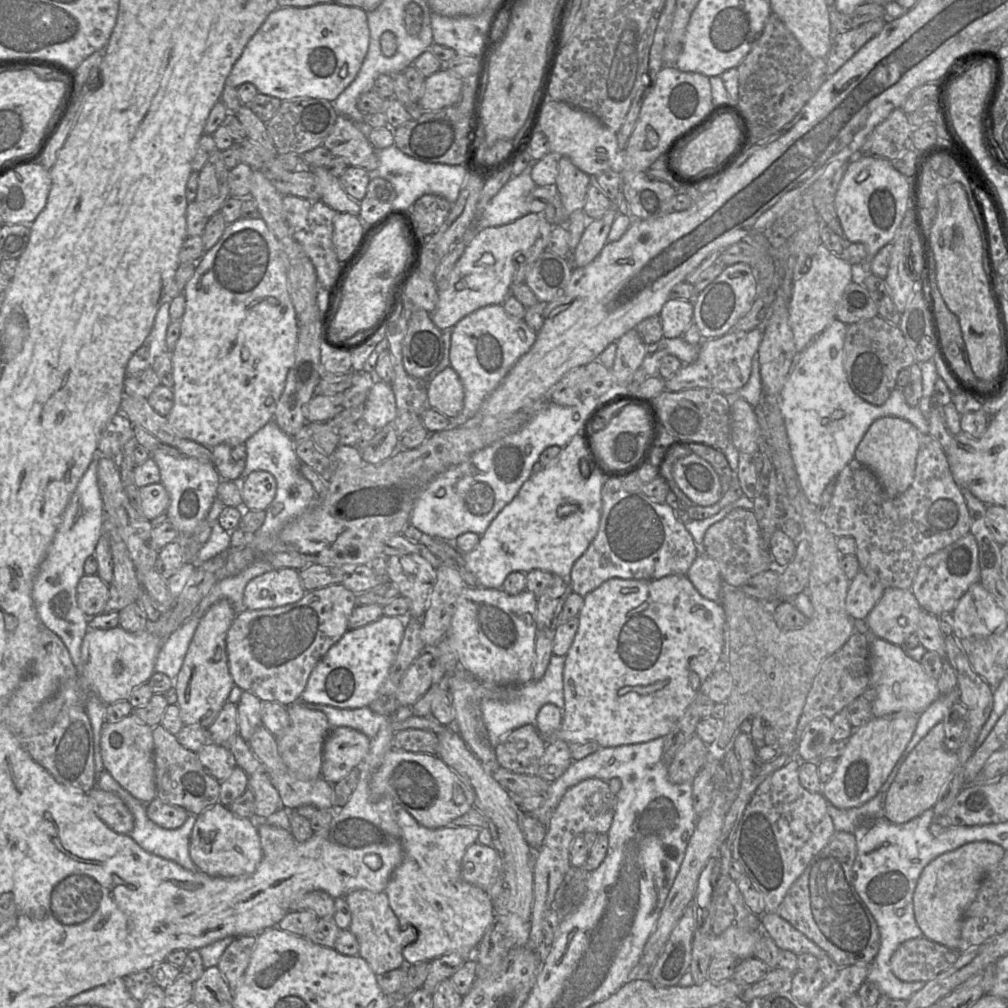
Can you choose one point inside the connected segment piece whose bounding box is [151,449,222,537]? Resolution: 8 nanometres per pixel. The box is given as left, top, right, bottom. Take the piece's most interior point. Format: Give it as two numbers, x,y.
192,485

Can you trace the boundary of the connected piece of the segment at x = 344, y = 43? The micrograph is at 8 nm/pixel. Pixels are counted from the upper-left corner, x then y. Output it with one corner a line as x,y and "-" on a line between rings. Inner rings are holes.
336,2
318,3
312,6
279,6
264,20
246,44
241,56
234,63
226,86
238,87
250,82
261,94
281,101
294,97
311,97
334,101
355,79
369,45
367,13
357,7

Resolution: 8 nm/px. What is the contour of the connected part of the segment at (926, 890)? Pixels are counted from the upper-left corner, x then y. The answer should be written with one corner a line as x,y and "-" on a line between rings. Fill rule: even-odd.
970,842
938,856
923,869
915,888
913,903
915,919
924,937
958,950
963,915
975,899
985,874
1005,854
1005,850
993,842

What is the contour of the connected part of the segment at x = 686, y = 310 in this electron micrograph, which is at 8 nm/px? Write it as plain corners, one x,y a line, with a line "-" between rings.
669,298
659,315
665,337
682,337
686,329
694,322
694,302

